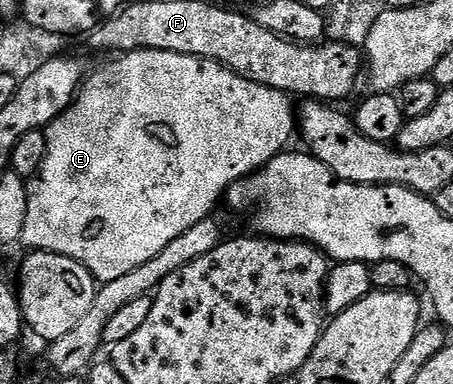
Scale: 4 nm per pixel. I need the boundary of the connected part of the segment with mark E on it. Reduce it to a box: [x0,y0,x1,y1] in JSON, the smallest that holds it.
[22,51,298,284]

